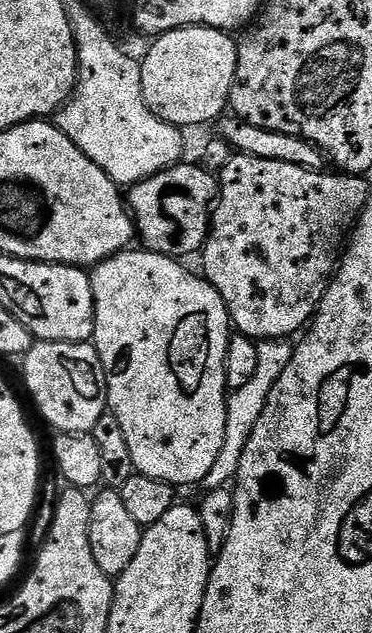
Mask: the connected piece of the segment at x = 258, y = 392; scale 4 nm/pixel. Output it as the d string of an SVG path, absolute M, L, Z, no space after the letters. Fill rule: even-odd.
M268 339L259 343L257 377L252 377L245 389L237 389L227 396L225 441L221 441L221 453L217 453L213 469L209 469L209 473L203 478L201 487L204 492L234 484L235 474L239 472L241 465L241 453L245 453L245 445L249 445L249 437L253 437L253 425L257 425L261 409L265 409L265 401L269 401L269 393L273 393L273 385L277 385L277 377L285 373L285 365L289 365L292 350L290 342L278 339Z

